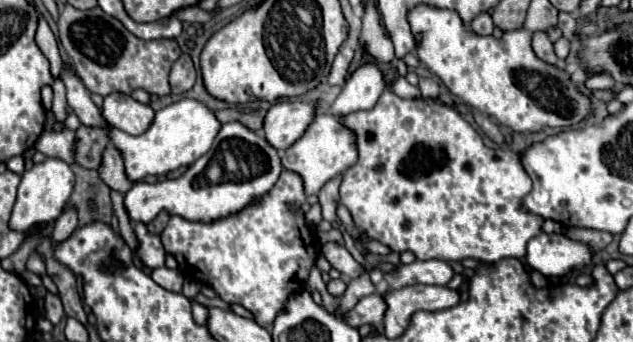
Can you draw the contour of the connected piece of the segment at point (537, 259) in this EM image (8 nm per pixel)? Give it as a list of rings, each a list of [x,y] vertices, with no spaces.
[[[541,233],[527,243],[527,265],[547,277],[565,275],[571,269],[585,267],[591,261],[591,249],[571,241],[565,235]]]

